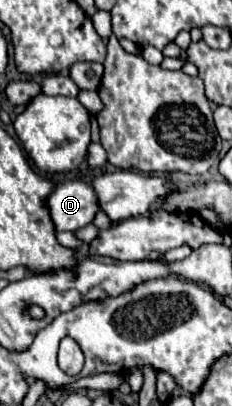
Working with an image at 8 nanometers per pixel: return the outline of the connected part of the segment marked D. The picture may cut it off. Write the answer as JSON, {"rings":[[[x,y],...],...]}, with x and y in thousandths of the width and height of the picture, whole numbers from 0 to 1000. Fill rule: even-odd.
{"rings":[[[280,446],[194,490],[237,569],[323,569],[392,549],[427,520],[418,480],[366,446]]]}

